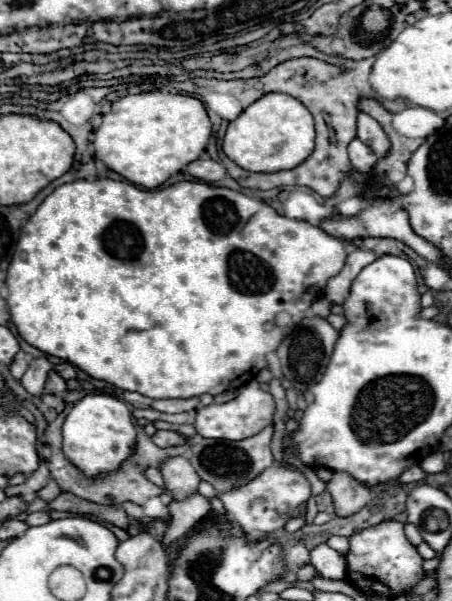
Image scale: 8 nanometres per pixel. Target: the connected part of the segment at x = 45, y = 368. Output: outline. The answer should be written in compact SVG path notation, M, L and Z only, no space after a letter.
M39 357L39 359L35 359L35 361L29 365L29 369L25 371L25 375L21 377L21 385L23 385L31 395L41 395L49 371L51 371L51 363L49 363L45 357Z

